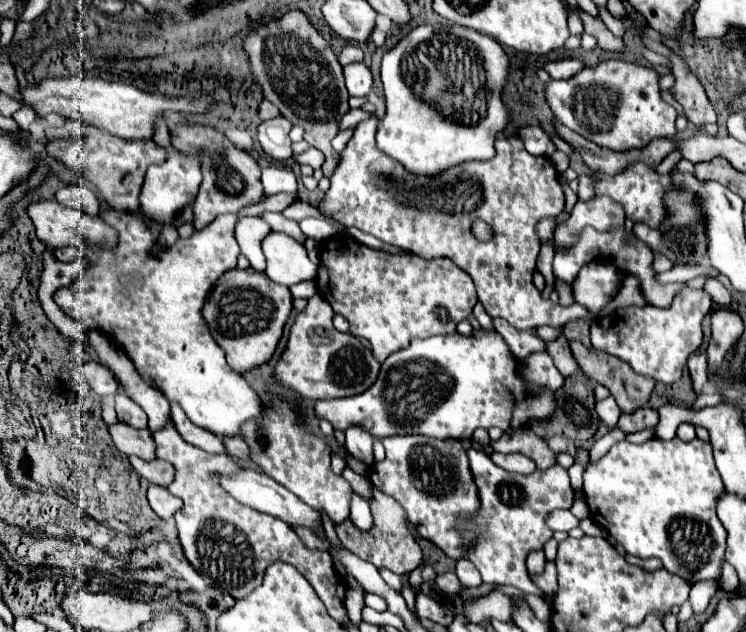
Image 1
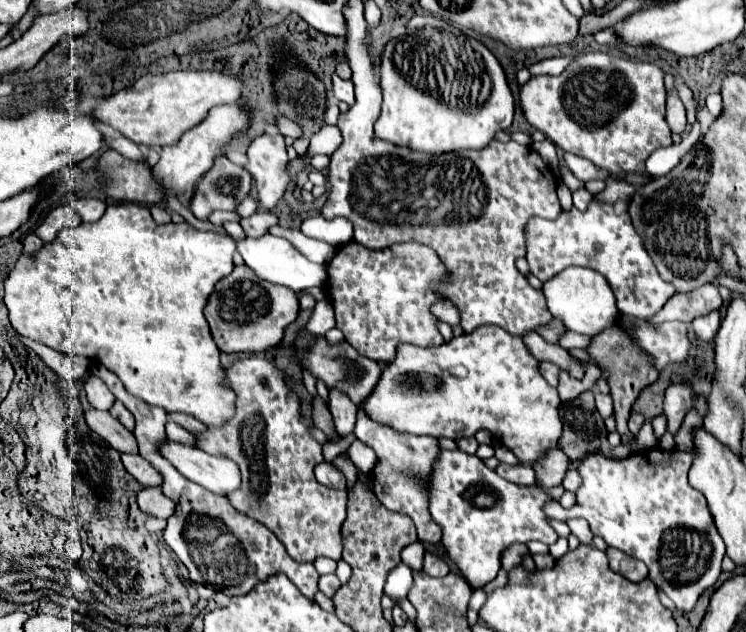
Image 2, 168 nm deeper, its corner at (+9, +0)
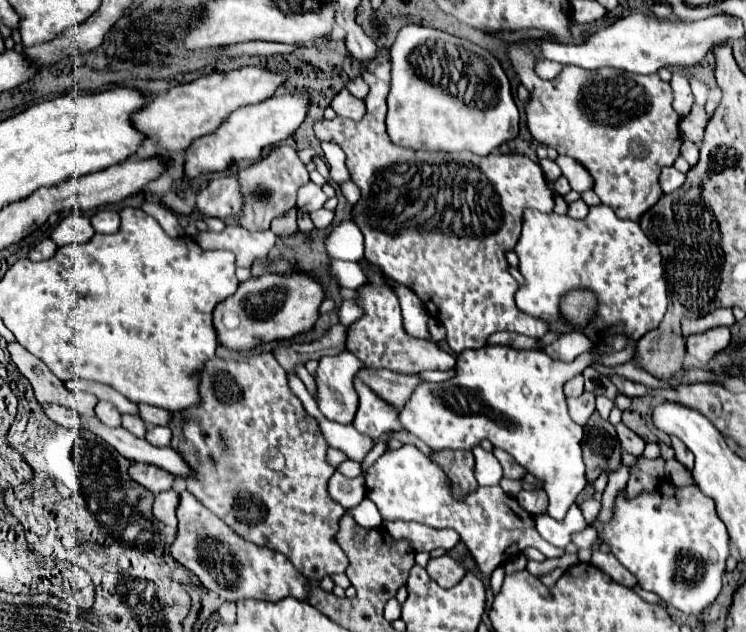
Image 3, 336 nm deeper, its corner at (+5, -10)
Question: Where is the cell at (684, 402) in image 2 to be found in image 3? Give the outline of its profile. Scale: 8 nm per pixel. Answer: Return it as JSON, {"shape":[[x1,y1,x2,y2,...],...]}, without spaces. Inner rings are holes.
{"shape":[[670,437,672,439,672,449,676,451,676,459,686,467,686,469,690,469,692,471,692,465,694,465,694,455,690,455,690,451,688,451,688,447,678,439,678,437]]}

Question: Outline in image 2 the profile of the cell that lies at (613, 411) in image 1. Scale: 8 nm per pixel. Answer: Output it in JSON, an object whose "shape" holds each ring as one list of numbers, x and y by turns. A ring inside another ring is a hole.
{"shape":[[596,391,596,409,598,409,598,413,606,419,606,417,610,417,612,415,612,397,606,393,598,393]]}

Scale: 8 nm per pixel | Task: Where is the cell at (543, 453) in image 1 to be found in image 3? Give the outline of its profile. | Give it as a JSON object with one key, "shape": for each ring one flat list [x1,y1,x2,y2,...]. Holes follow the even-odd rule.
{"shape":[[591,498,584,501,579,507,587,525,590,526,601,510,601,502]]}

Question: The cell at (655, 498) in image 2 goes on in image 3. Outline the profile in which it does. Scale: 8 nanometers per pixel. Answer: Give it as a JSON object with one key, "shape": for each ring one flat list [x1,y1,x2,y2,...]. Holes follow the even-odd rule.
{"shape":[[662,479,660,485,654,491,642,491,636,497,628,497,626,489,622,489,612,507,612,519,600,521,594,519,592,527,596,529,602,543,610,547,610,553,616,555,616,559,636,575,638,583,646,591,654,591,660,595,668,605,674,605,686,615,698,615,710,605,720,589,722,589,722,575,726,569,726,559,730,555,728,549,728,533,724,523,718,519,714,501,700,493,696,485,682,485,676,487,672,481]]}

